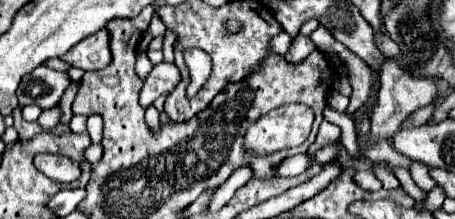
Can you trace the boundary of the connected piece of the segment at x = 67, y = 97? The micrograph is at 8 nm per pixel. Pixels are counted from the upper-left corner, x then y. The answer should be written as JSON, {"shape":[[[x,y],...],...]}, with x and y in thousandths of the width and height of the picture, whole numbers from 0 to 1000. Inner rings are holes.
{"shape":[[[158,374],[152,388],[152,402],[138,420],[130,466],[130,484],[134,484],[134,502],[138,502],[134,557],[143,557],[143,566],[152,566],[156,530],[160,530],[160,521],[156,521],[156,475],[160,475],[160,447],[165,447],[165,429],[169,429],[169,393],[174,393],[174,379]]]}

